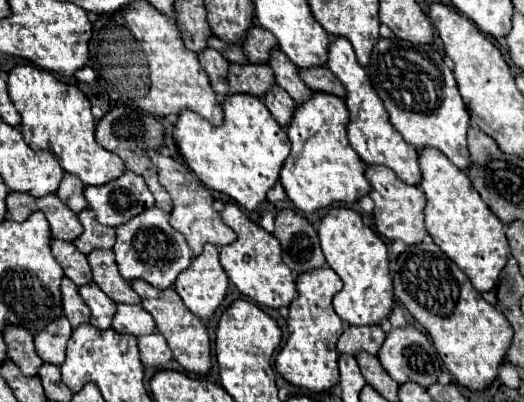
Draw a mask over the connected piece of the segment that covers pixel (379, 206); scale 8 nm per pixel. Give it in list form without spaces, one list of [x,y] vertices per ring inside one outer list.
[[[368,165],[366,167],[366,179],[370,181],[370,197],[374,201],[374,223],[380,235],[384,235],[386,239],[394,241],[400,239],[406,245],[412,243],[420,243],[426,239],[426,227],[424,227],[424,215],[422,209],[426,205],[424,193],[416,187],[416,185],[406,185],[404,181],[400,181],[394,171],[390,171],[388,167],[382,165]]]

